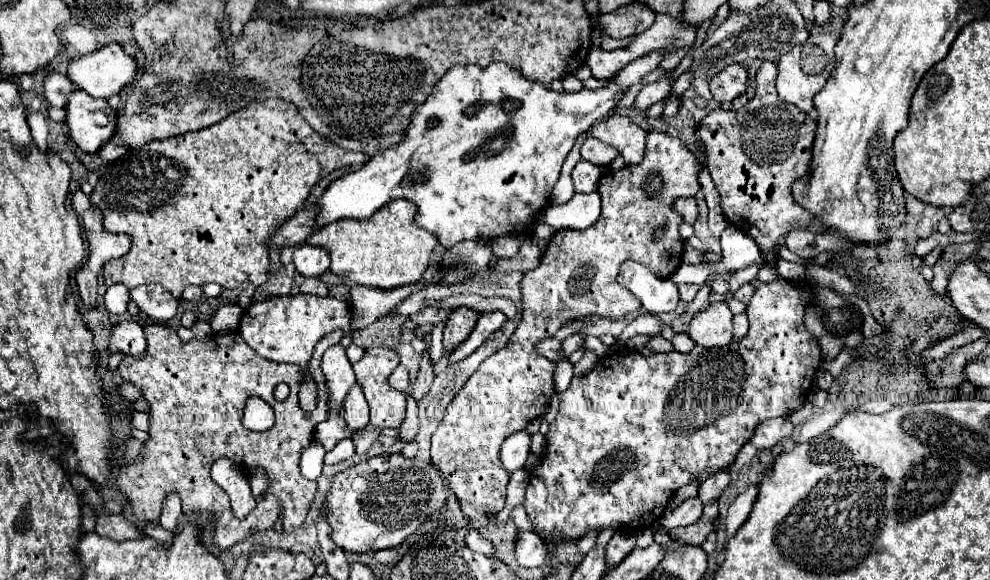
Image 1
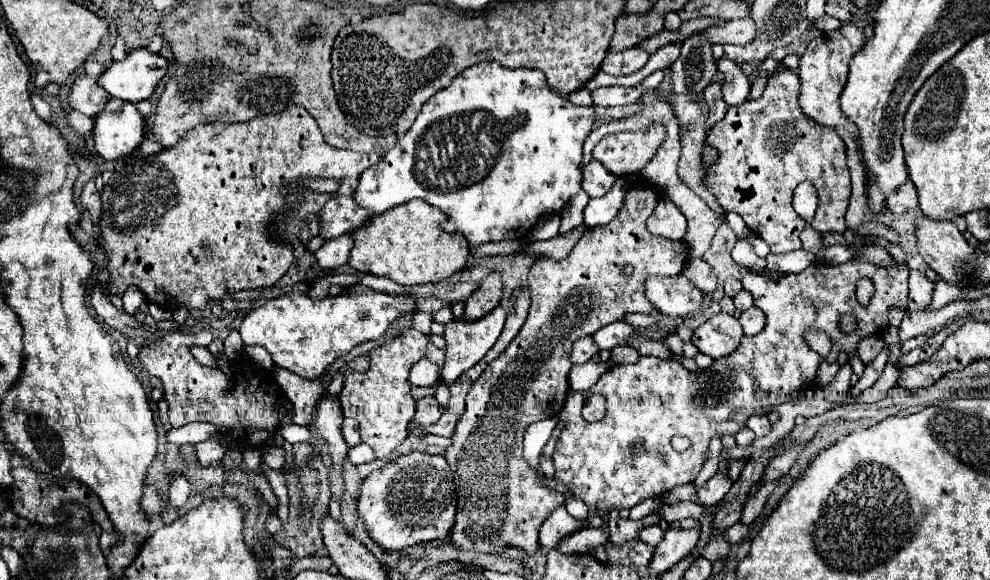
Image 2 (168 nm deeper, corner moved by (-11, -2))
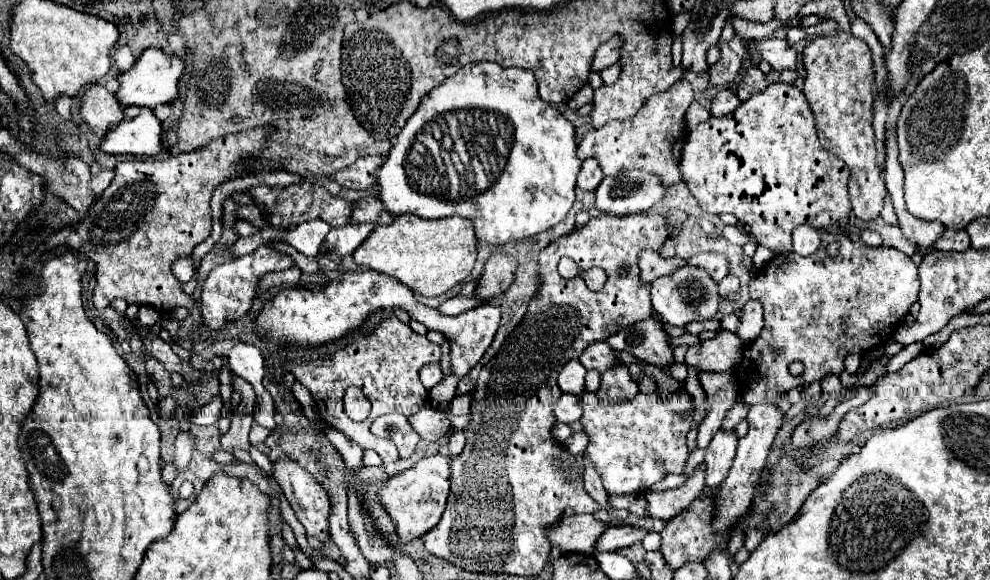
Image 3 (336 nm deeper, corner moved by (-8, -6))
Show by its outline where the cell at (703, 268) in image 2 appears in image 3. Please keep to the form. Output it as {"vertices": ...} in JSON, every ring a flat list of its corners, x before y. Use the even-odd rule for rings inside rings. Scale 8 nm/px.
{"vertices":[[698,253,688,259,688,265,702,267,716,283,720,283,720,279,728,275,728,261,720,253]]}

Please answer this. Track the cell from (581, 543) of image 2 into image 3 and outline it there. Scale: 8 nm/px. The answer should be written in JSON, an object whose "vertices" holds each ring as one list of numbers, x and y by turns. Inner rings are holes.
{"vertices":[[628,525,610,527,598,537,598,541,594,545,594,555,634,545,634,543,642,541,644,535,646,535,646,529,636,529,636,527,628,527]]}

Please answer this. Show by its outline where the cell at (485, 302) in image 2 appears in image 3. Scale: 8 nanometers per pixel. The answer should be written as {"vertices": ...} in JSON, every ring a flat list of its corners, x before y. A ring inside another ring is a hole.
{"vertices":[[492,255,486,265,484,271,478,279,476,285,476,299,480,303,492,303,496,301,502,293,508,291,508,287,514,281,514,273,516,273,516,259,510,255]]}

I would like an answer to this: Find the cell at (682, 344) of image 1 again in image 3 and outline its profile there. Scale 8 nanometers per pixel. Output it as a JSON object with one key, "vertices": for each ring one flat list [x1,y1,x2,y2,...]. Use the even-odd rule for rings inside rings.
{"vertices":[[702,371,698,377,708,395,708,403,710,403,708,415,698,427,698,447,704,449,704,447,708,447,708,443,720,429,722,419,724,419,726,411,730,409,730,405,734,405,738,401,740,383,732,371,728,371,728,373],[734,381,736,381,736,391,734,391]]}

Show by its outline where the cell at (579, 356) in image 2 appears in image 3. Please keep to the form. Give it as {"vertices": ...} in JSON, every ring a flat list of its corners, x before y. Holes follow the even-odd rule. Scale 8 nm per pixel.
{"vertices":[[596,341,592,345,588,345,584,349,584,353,580,355,580,363,586,367,586,369,598,369,600,373,610,369,612,365,620,363,616,357,614,357,614,351,610,349,608,343,604,341]]}

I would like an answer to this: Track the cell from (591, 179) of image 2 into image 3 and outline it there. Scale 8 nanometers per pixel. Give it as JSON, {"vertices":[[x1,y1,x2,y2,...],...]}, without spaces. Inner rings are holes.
{"vertices":[[586,159,582,163,582,171,578,175,578,187,582,191,596,191,596,187,600,185,600,181,604,179,602,169,598,165,596,159]]}

